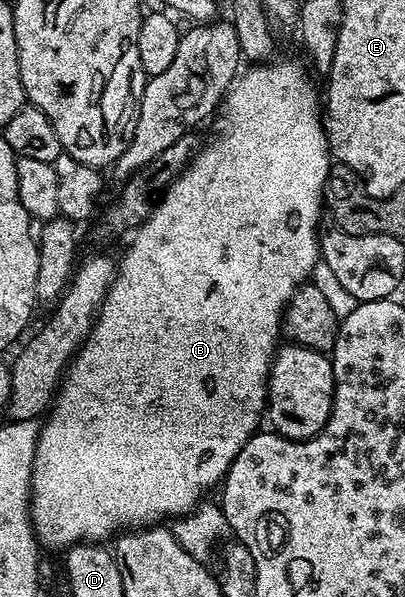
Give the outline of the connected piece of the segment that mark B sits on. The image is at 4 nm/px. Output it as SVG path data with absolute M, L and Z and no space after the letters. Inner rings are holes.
M270 60L268 63L257 63L249 70L242 72L240 76L230 85L228 93L225 94L220 106L219 112L212 118L213 134L209 138L204 138L203 144L194 152L193 159L186 169L178 175L172 183L165 188L156 205L153 206L153 212L142 225L136 226L132 234L133 242L129 245L129 250L122 257L119 257L117 274L107 291L107 295L101 304L101 312L97 315L97 320L93 323L93 330L81 345L81 350L76 353L72 361L69 362L69 368L66 369L64 377L61 378L61 388L58 389L56 397L53 398L53 404L44 418L37 434L37 446L35 447L35 459L33 460L33 474L31 475L31 487L29 488L29 518L33 521L33 531L37 534L38 542L46 549L58 549L64 551L70 549L72 545L78 543L105 543L110 539L126 531L136 531L146 527L157 527L170 519L183 517L192 513L198 505L202 504L204 493L208 489L216 490L222 484L239 451L243 451L243 443L251 439L253 434L258 432L260 421L263 421L263 414L267 409L267 398L269 396L269 372L273 366L273 354L279 348L279 340L283 333L283 318L285 309L289 305L289 300L295 295L295 291L306 284L313 276L313 268L319 264L319 228L317 224L323 217L323 198L325 196L325 181L329 177L329 167L331 164L331 154L329 151L329 140L325 137L325 126L323 124L323 101L317 97L317 89L313 86L313 81L309 78L310 70L300 65L297 61L277 61ZM302 85L305 88L305 102L297 106L297 88Z

